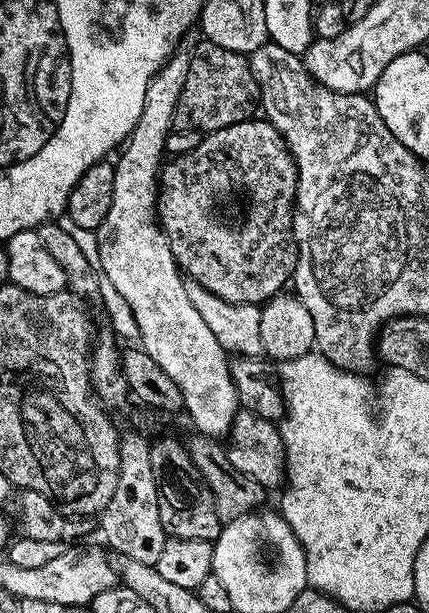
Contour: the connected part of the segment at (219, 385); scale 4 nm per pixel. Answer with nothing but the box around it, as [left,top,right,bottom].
[94,37,240,437]

